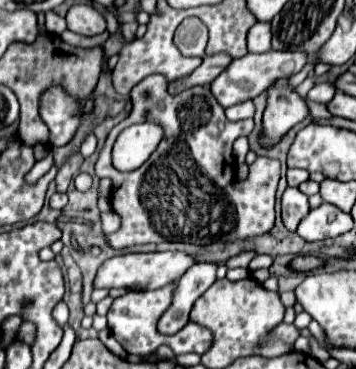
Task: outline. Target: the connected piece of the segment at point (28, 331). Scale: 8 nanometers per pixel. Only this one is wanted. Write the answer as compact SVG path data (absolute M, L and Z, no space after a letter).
M23 322L18 332L18 339L28 345L34 342L35 325L30 322Z

